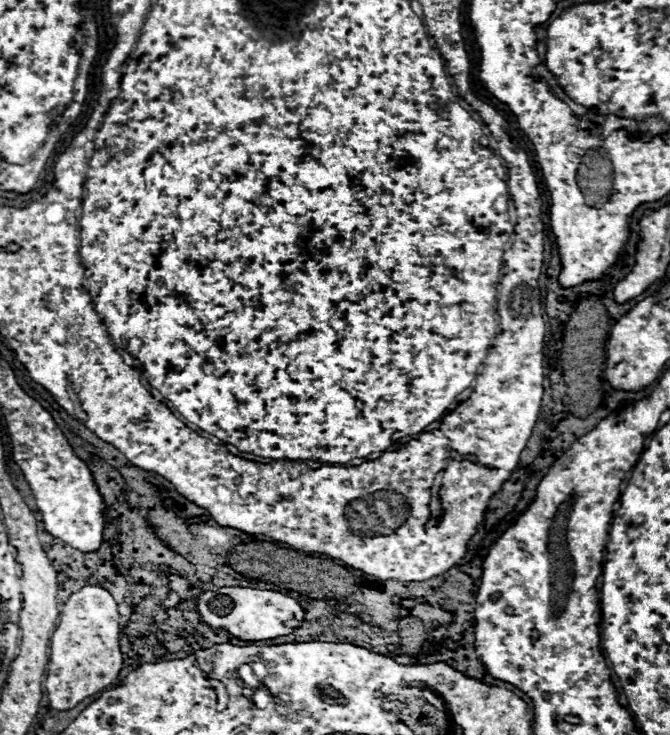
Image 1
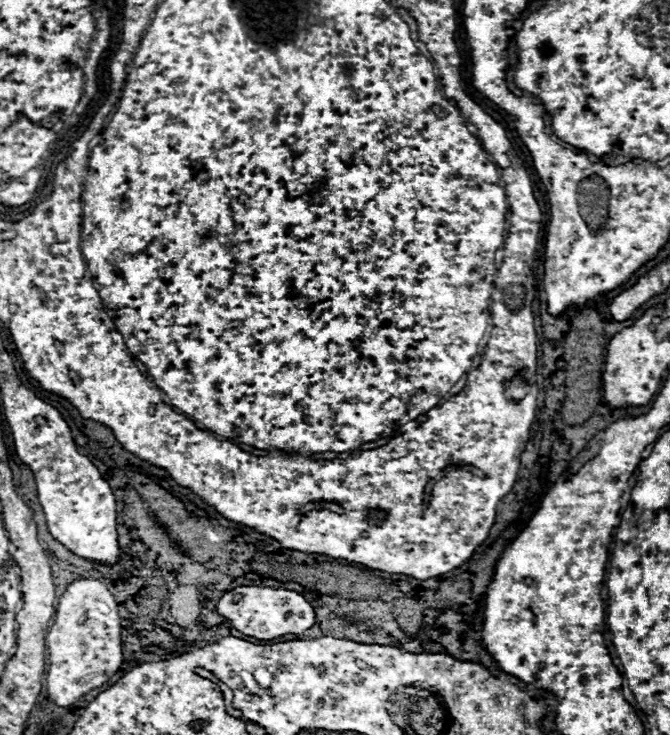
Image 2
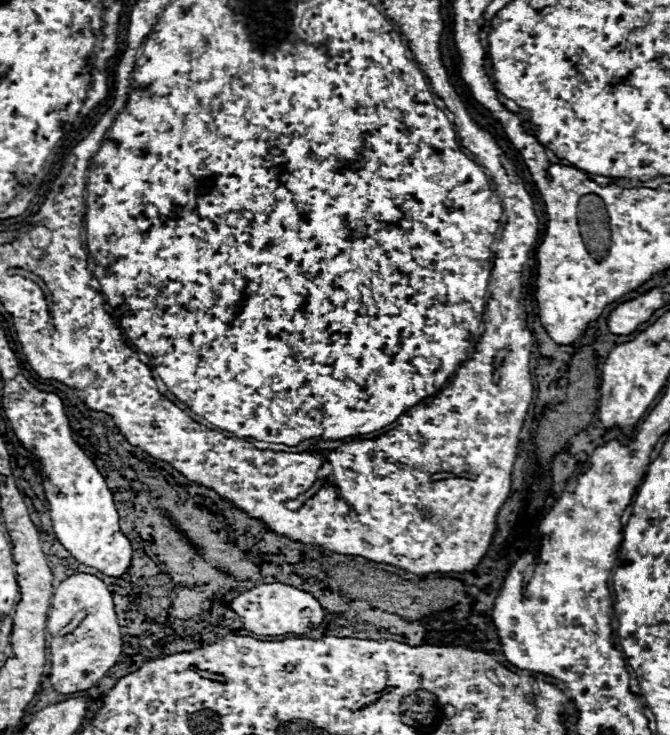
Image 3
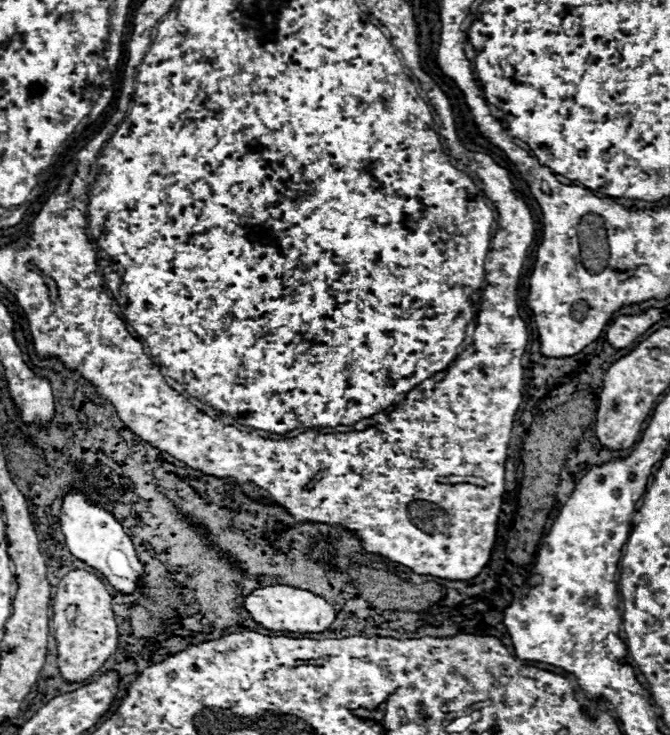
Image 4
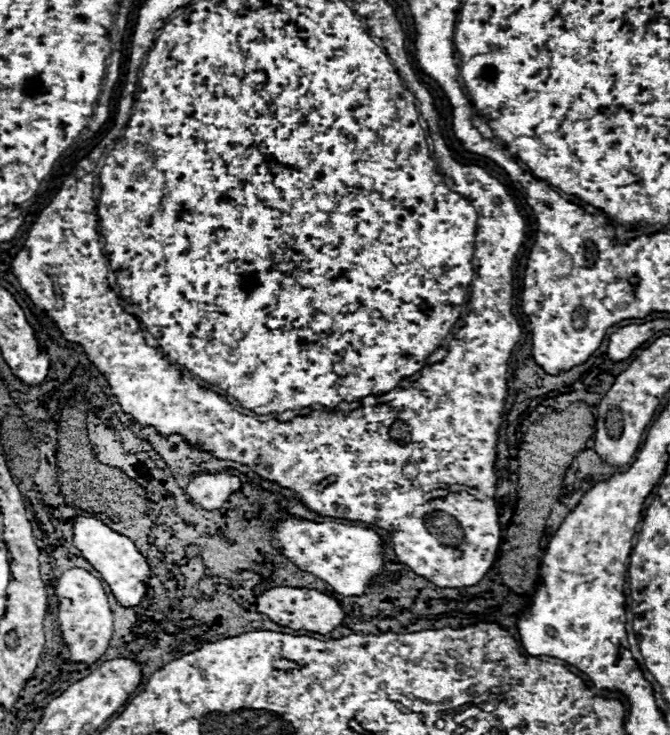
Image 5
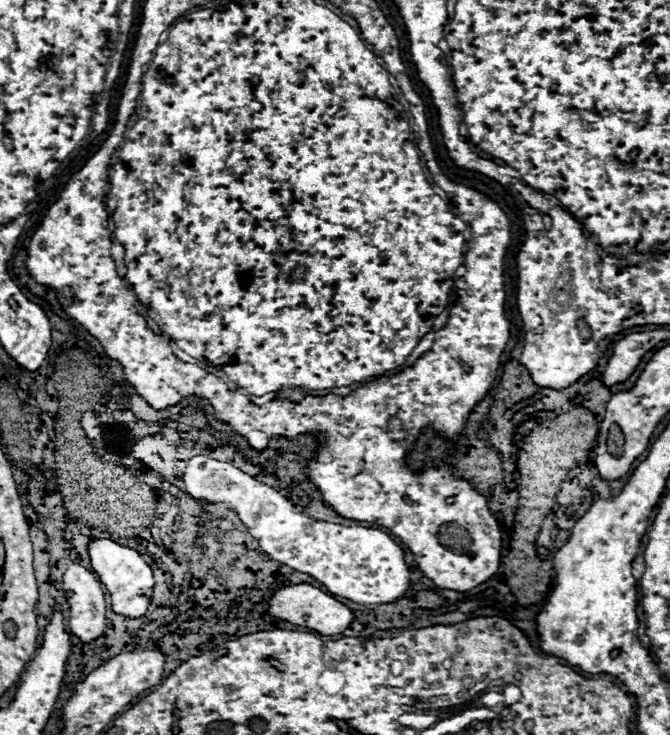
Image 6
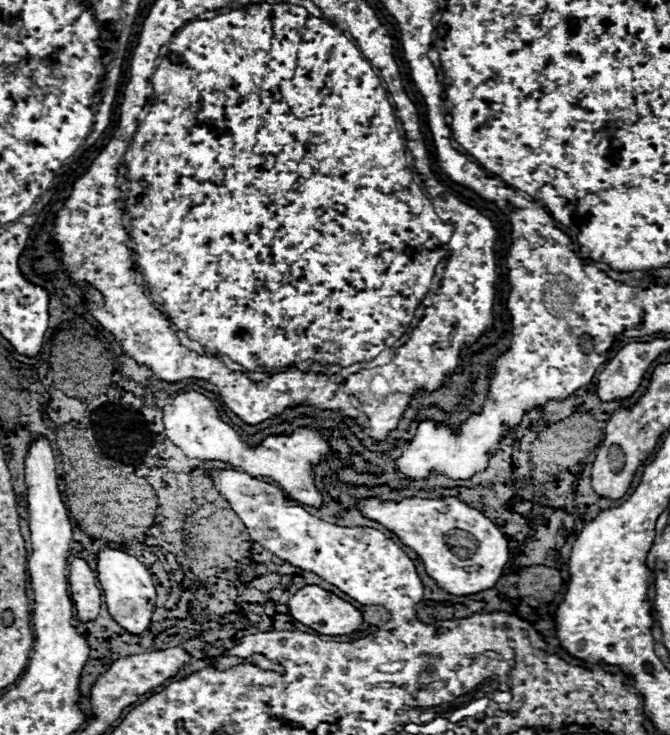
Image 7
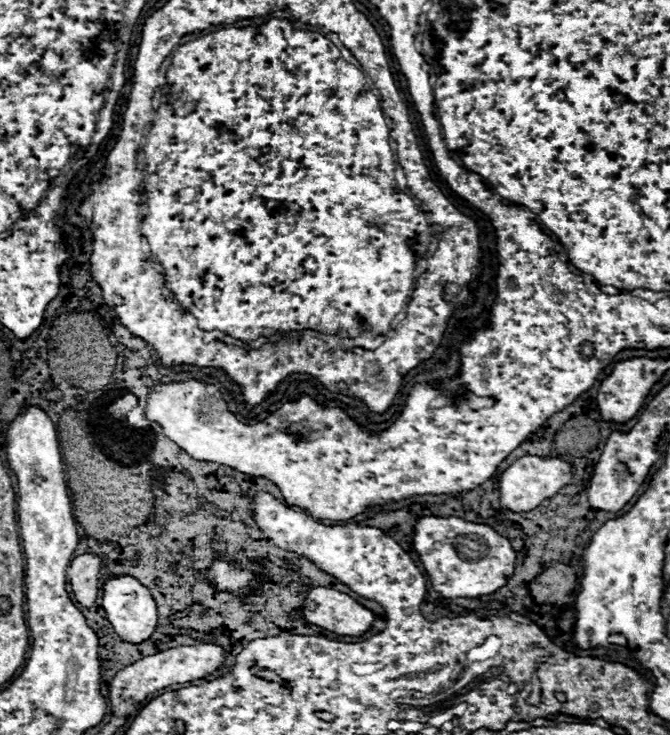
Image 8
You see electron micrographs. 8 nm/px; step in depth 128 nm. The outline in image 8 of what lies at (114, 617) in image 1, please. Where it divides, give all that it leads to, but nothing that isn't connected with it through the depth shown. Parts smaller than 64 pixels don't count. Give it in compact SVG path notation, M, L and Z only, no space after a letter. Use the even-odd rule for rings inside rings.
M82 554L74 558L68 566L68 582L76 602L90 608L98 596L98 574L102 560L92 554Z

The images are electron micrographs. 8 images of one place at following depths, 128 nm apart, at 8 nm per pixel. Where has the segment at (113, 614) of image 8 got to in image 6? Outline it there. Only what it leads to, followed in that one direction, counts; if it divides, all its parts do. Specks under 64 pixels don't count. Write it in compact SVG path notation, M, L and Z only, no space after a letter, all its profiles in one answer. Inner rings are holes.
M94 538L88 542L88 556L90 556L96 576L100 578L100 582L110 594L112 610L128 618L144 616L152 600L154 576L152 576L152 568L142 560L140 552L136 552L134 548L122 546L110 538Z

